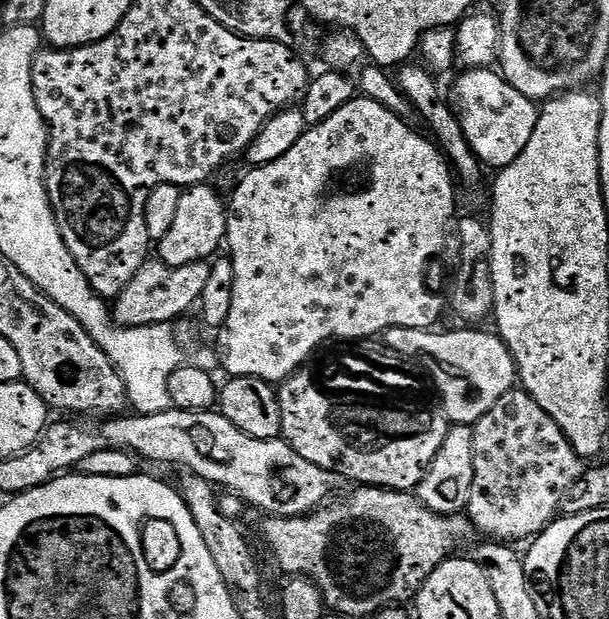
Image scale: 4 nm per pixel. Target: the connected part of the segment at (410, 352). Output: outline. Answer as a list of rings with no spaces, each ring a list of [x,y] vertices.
[[[467,326],[456,333],[444,333],[439,330],[427,330],[425,328],[390,328],[384,334],[384,343],[392,350],[396,350],[402,356],[417,362],[428,373],[437,395],[440,397],[442,409],[446,412],[446,419],[451,425],[473,425],[484,414],[500,402],[504,394],[515,391],[518,380],[518,367],[514,364],[514,356],[508,350],[508,346],[502,337],[490,332],[477,332],[477,327]]]

